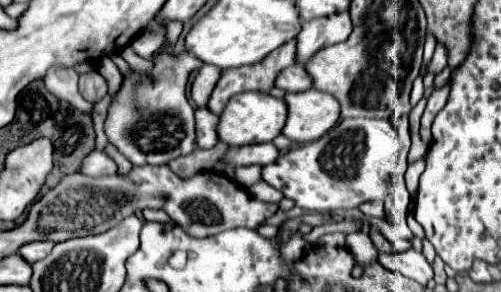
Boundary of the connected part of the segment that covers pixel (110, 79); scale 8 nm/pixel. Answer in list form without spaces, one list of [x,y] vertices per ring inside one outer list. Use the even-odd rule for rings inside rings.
[[[101,58],[101,60],[97,62],[97,72],[107,80],[109,94],[115,96],[117,90],[121,88],[121,72],[119,72],[119,68],[113,64],[111,58]]]

